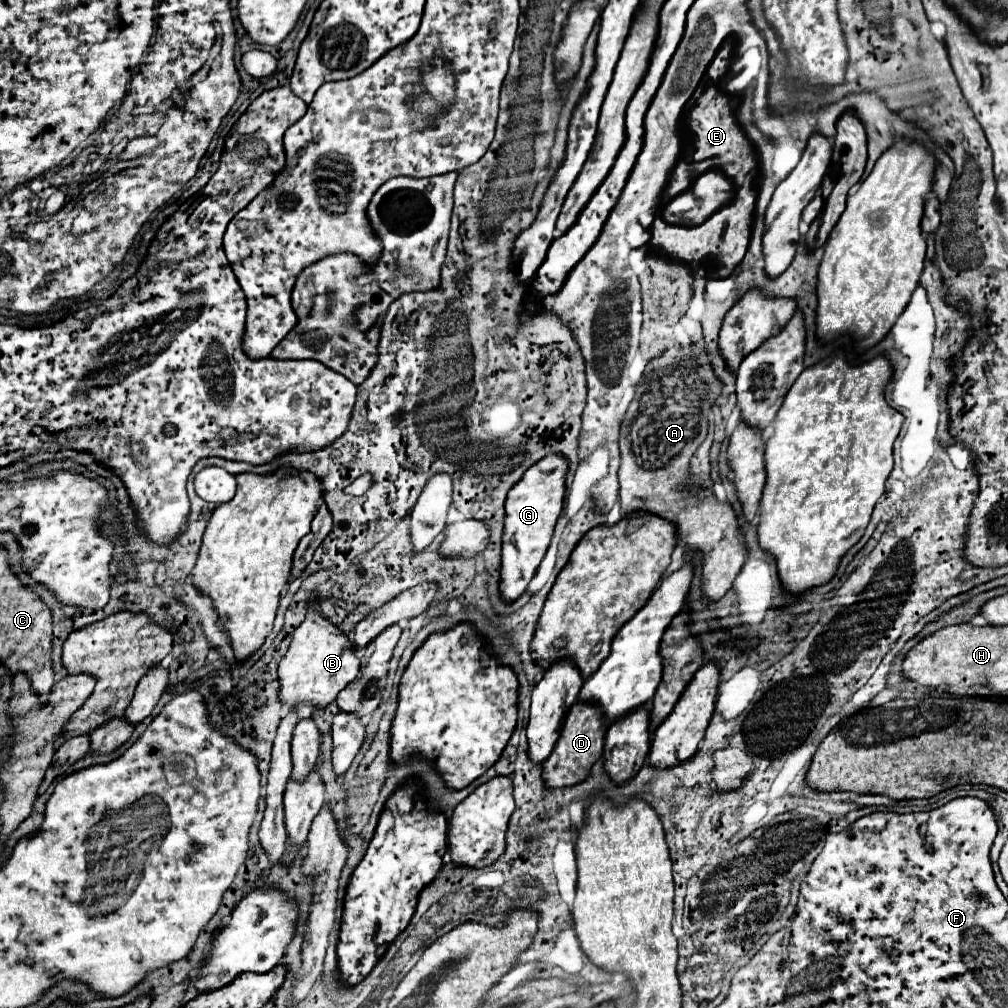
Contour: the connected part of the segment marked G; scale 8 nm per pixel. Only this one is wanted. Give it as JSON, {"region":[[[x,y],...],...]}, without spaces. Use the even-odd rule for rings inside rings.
{"region":[[[549,454],[533,464],[521,482],[517,482],[505,500],[505,532],[503,532],[503,556],[501,556],[501,596],[503,600],[519,598],[529,580],[533,578],[537,566],[541,564],[553,530],[555,522],[563,510],[565,498],[565,480],[569,472],[569,460],[563,454]]]}

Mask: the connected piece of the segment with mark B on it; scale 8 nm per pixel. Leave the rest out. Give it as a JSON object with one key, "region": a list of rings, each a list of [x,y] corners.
{"region":[[[317,596],[309,598],[307,616],[293,632],[291,646],[279,662],[279,698],[289,704],[289,708],[295,708],[303,702],[311,702],[313,706],[327,706],[337,698],[345,684],[357,678],[359,668],[359,650],[353,646],[351,638],[337,624],[321,614],[321,600]]]}

